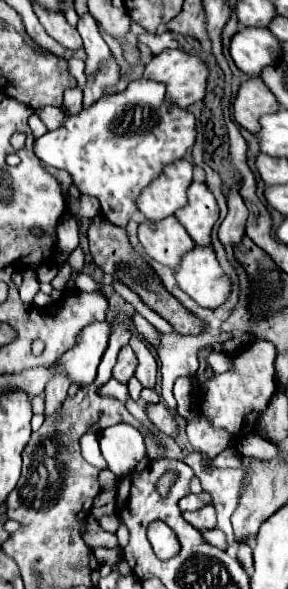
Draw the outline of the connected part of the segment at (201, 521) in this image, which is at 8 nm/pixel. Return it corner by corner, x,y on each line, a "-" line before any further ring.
209,504
197,512
183,512
183,518
197,530
211,530
217,526
215,520
215,508

